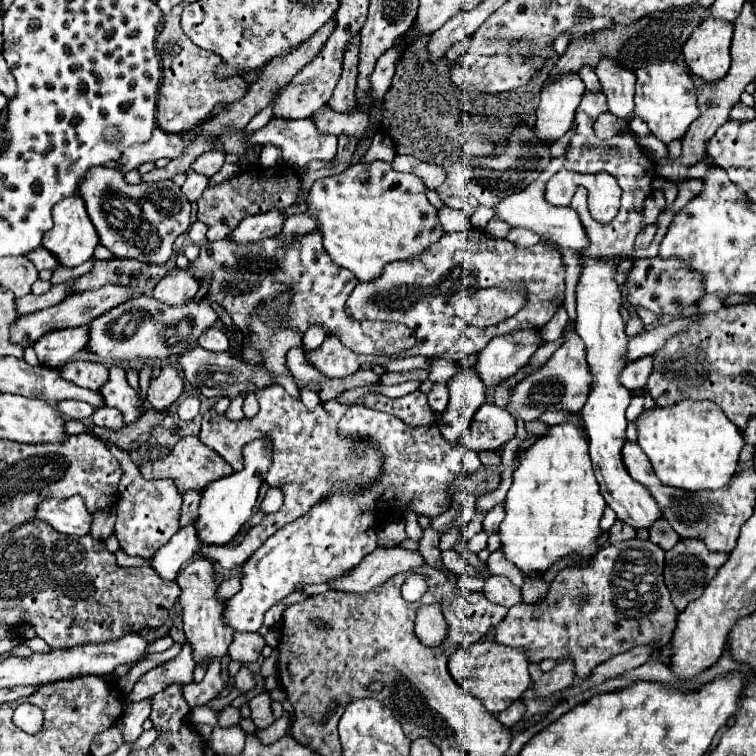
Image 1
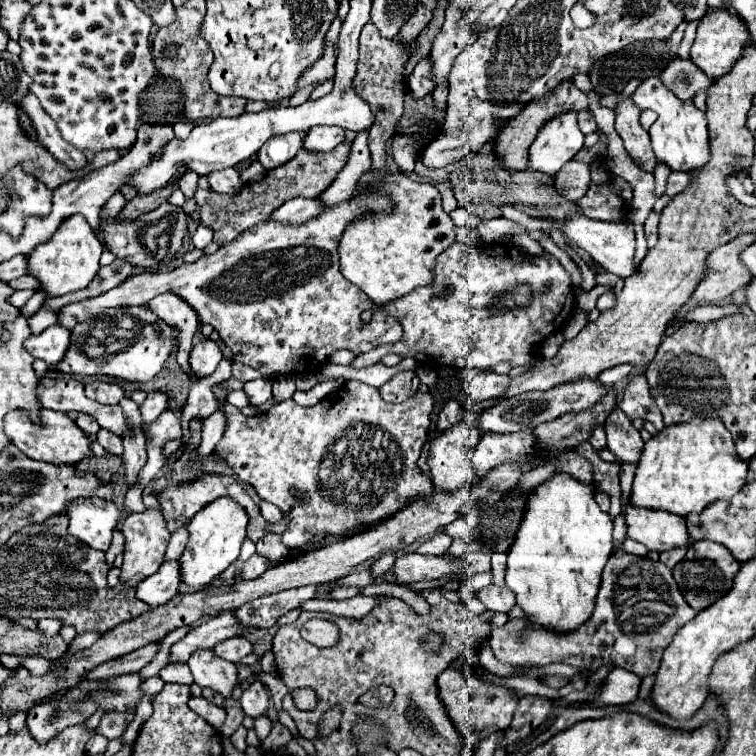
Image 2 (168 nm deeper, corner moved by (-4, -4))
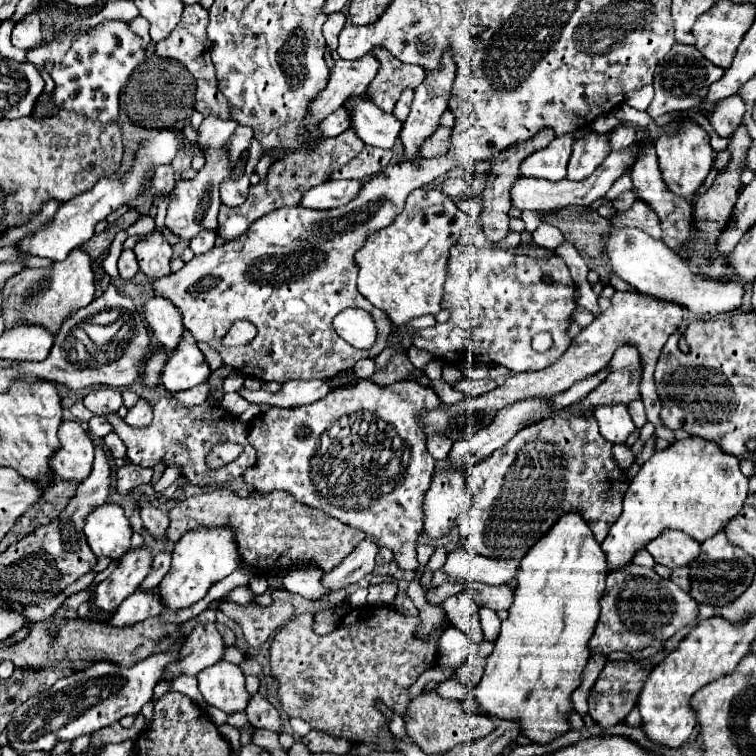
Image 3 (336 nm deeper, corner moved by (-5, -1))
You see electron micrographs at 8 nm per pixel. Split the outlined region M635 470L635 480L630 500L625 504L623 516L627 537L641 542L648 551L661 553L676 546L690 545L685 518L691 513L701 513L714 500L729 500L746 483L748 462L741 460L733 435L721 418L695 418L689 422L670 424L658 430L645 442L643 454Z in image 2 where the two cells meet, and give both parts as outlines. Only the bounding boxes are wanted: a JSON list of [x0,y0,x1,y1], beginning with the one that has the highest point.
[[630,418,748,518],[623,500,690,553]]

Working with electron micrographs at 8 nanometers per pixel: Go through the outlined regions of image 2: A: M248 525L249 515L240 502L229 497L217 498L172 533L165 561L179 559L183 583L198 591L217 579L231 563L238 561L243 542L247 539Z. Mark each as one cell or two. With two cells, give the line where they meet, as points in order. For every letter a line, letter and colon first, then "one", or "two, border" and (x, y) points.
A: two, border (190, 520), (187, 528), (188, 538), (180, 558)

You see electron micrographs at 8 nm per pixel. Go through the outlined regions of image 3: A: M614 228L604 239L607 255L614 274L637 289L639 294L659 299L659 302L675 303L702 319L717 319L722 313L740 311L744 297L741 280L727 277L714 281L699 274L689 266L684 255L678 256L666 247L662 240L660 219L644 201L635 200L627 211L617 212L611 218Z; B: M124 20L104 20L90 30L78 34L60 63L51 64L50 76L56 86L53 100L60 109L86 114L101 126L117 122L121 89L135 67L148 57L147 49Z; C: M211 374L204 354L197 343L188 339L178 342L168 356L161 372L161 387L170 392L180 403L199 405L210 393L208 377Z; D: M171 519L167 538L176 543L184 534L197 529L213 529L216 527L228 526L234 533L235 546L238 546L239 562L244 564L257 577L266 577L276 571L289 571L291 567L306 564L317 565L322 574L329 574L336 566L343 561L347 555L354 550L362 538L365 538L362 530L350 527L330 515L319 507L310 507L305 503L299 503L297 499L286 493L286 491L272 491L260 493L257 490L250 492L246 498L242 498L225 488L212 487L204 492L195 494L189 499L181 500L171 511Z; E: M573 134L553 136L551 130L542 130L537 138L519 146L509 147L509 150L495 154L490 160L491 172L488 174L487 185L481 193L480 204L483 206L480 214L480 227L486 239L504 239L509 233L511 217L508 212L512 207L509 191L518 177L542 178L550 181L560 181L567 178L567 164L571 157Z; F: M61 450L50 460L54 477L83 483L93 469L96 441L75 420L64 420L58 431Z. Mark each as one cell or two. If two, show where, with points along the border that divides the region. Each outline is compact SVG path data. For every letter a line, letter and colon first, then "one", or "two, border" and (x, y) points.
A: two, border (614, 227), (634, 226), (659, 239)
B: one
C: two, border (207, 380), (203, 380), (189, 389), (172, 394)
D: one
E: two, border (555, 138), (543, 147), (528, 154), (520, 162), (518, 173), (521, 176)
F: one

